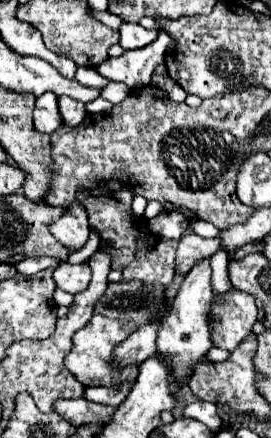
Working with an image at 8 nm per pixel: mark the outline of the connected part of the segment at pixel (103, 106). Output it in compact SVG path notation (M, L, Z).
M98 97L94 101L86 104L85 109L90 115L94 115L94 114L99 114L99 113L104 113L112 109L112 106L113 105L109 101L101 97Z

